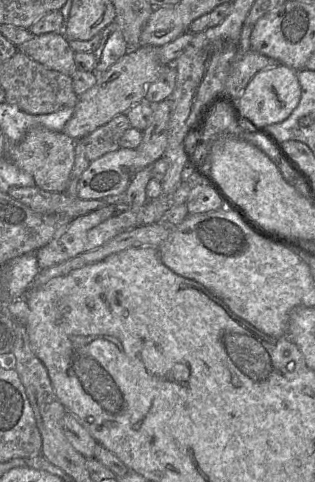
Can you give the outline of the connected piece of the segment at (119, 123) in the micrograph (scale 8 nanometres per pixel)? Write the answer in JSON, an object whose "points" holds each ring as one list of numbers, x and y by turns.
{"points":[[120,114,82,139,86,158,92,162,120,148,120,139,131,128,127,114]]}

